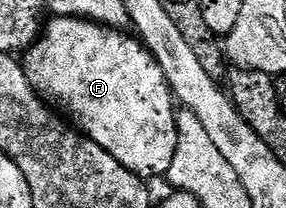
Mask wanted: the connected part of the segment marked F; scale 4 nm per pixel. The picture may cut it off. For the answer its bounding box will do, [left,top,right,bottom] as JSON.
[24,17,178,180]

